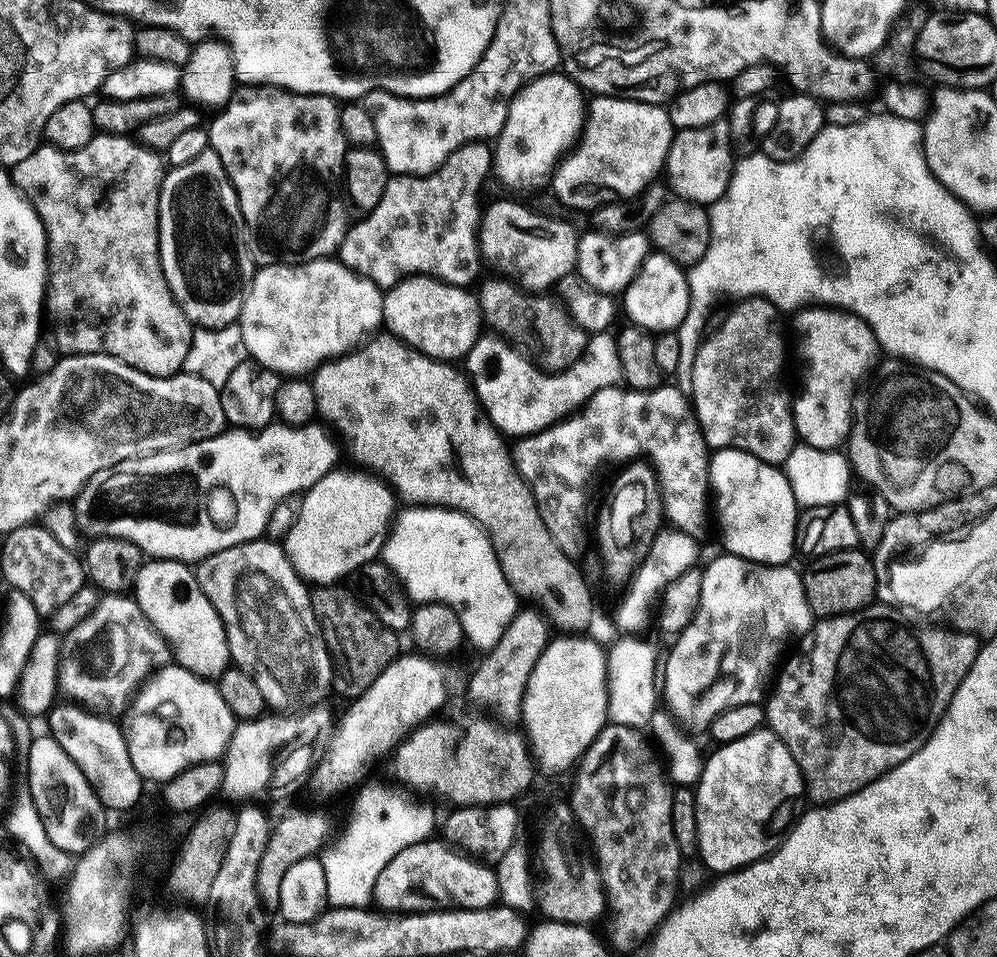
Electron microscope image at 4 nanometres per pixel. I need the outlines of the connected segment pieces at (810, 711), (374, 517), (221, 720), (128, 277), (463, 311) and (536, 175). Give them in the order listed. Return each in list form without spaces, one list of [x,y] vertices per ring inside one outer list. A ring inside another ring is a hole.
[[[873,603],[860,612],[847,612],[841,616],[817,619],[813,623],[811,632],[799,641],[800,649],[797,650],[796,656],[790,657],[791,655],[789,655],[783,661],[766,700],[767,727],[771,728],[774,734],[778,734],[778,738],[782,738],[782,742],[786,742],[790,754],[794,754],[794,762],[798,762],[800,772],[804,776],[807,799],[812,799],[811,803],[816,806],[833,804],[835,800],[841,800],[862,790],[862,786],[874,782],[879,776],[890,770],[894,770],[899,764],[906,762],[906,758],[910,758],[910,754],[918,751],[928,741],[928,735],[935,730],[937,722],[950,706],[950,698],[954,698],[954,690],[960,685],[962,678],[966,678],[978,651],[977,637],[958,631],[928,632],[923,636],[918,629],[904,624],[903,618],[895,612],[895,610],[897,611],[895,607],[887,608],[886,605],[880,603]],[[948,655],[952,655],[952,664],[948,664],[947,658],[944,657]]]
[[[360,470],[327,472],[312,488],[300,496],[298,518],[294,518],[294,526],[284,535],[282,547],[290,558],[294,570],[301,580],[312,586],[332,586],[343,576],[359,573],[364,564],[377,559],[383,549],[384,538],[388,535],[390,517],[397,511],[398,500],[391,488],[383,479]]]
[[[169,662],[157,668],[129,700],[122,713],[130,762],[145,782],[167,782],[182,770],[207,760],[220,760],[236,729],[236,715],[211,679]]]
[[[97,134],[92,137],[90,142],[86,142],[86,146],[74,150],[41,146],[34,150],[34,154],[22,158],[22,162],[11,165],[10,175],[13,188],[17,188],[32,203],[32,208],[38,214],[46,234],[48,286],[44,289],[43,311],[46,313],[47,327],[48,324],[52,327],[52,332],[56,335],[56,344],[62,350],[61,353],[73,356],[85,356],[86,354],[113,356],[126,362],[126,366],[134,366],[151,376],[175,376],[183,369],[186,354],[190,350],[194,325],[191,320],[186,318],[186,314],[172,296],[160,261],[160,191],[165,171],[166,164],[161,153],[153,152],[152,149],[142,146],[140,141],[131,135],[105,136]]]
[[[407,276],[393,288],[384,292],[383,327],[393,336],[397,336],[403,344],[426,354],[435,360],[456,362],[467,357],[474,342],[482,335],[482,317],[480,301],[475,295],[468,293],[467,287],[459,284],[448,284],[445,280],[437,280],[435,276]]]
[[[559,71],[531,80],[510,102],[506,122],[494,140],[494,176],[508,188],[540,188],[549,183],[557,165],[581,139],[586,121],[586,96],[579,84]]]

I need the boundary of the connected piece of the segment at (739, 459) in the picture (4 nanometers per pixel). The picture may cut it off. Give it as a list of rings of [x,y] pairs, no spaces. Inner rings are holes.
[[[717,448],[708,461],[708,482],[716,496],[716,516],[724,531],[724,544],[733,556],[753,560],[755,564],[788,564],[793,552],[797,551],[796,525],[798,505],[791,492],[791,482],[775,464],[767,464],[754,454],[737,448]]]

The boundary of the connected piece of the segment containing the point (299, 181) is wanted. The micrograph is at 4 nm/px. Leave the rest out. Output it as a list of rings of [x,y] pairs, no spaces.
[[[246,84],[240,87],[237,87],[228,103],[224,105],[223,108],[219,109],[215,113],[216,116],[212,120],[212,125],[209,128],[206,128],[206,140],[210,145],[211,151],[218,154],[218,158],[222,162],[222,166],[228,172],[228,177],[232,179],[233,186],[236,187],[236,195],[241,198],[247,198],[247,196],[265,196],[266,199],[260,204],[260,221],[256,224],[256,233],[253,236],[250,236],[251,240],[251,250],[253,261],[257,265],[263,266],[265,264],[305,264],[308,260],[322,260],[328,257],[331,257],[333,253],[339,249],[340,244],[344,240],[344,233],[346,231],[346,223],[344,224],[344,204],[346,208],[346,200],[342,195],[342,181],[344,179],[344,153],[348,151],[350,145],[347,140],[344,139],[342,134],[342,126],[340,125],[340,108],[338,107],[337,101],[333,100],[330,96],[311,96],[310,94],[302,94],[301,92],[287,92],[284,88],[274,88],[271,84]]]

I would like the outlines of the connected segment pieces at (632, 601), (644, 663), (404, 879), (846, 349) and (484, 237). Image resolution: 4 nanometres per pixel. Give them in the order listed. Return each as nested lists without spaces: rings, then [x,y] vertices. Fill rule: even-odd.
[[[661,530],[654,538],[646,558],[640,564],[636,575],[632,577],[627,585],[628,593],[620,604],[620,610],[616,614],[616,624],[624,634],[640,634],[648,624],[652,616],[652,603],[657,603],[658,597],[663,593],[668,584],[674,582],[683,572],[693,567],[696,560],[696,543],[693,537],[680,530]]]
[[[620,638],[616,645],[607,649],[608,657],[608,718],[614,724],[626,724],[631,728],[643,729],[651,715],[658,709],[658,656],[656,648],[644,638]]]
[[[427,838],[420,844],[406,846],[400,854],[395,854],[382,870],[373,888],[372,899],[377,909],[389,914],[405,912],[430,912],[450,907],[490,908],[497,903],[500,883],[496,881],[496,868],[489,866],[459,850],[449,846],[443,839]]]
[[[809,306],[799,309],[794,319],[796,319],[796,336],[800,339],[800,356],[808,363],[808,369],[804,372],[804,385],[801,386],[800,393],[798,391],[795,393],[792,402],[796,434],[803,443],[812,447],[836,450],[847,441],[848,433],[852,430],[854,401],[858,396],[856,387],[872,367],[872,371],[877,367],[876,355],[881,355],[882,349],[868,323],[842,308]]]
[[[496,200],[483,209],[478,229],[480,254],[485,265],[493,268],[493,273],[507,278],[520,285],[521,288],[540,294],[551,289],[563,276],[573,275],[578,250],[578,232],[571,228],[565,220],[551,220],[550,217],[536,211],[535,207],[519,204],[516,200]]]

